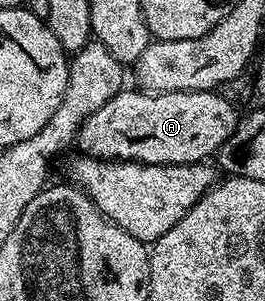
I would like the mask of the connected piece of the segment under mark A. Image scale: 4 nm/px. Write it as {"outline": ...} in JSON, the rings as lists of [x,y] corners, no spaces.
{"outline":[[[127,87],[113,95],[101,111],[95,111],[79,128],[77,146],[80,154],[109,161],[139,161],[141,164],[193,164],[209,158],[210,153],[211,156],[218,154],[241,120],[240,110],[226,96],[218,97],[220,94],[215,91],[156,93],[135,89]]]}

